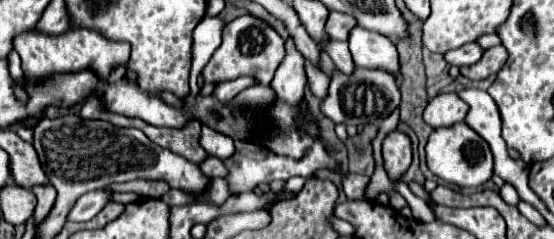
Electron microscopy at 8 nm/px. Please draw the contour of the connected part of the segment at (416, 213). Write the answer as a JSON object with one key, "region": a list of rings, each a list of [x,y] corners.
{"region":[[[397,181],[395,187],[397,187],[397,191],[405,197],[405,201],[409,203],[409,207],[411,207],[411,211],[413,211],[413,217],[417,217],[417,219],[423,221],[423,223],[431,223],[431,221],[435,219],[435,215],[433,215],[433,211],[429,209],[429,205],[427,205],[421,197],[417,197],[417,195],[409,189],[407,183]]]}

